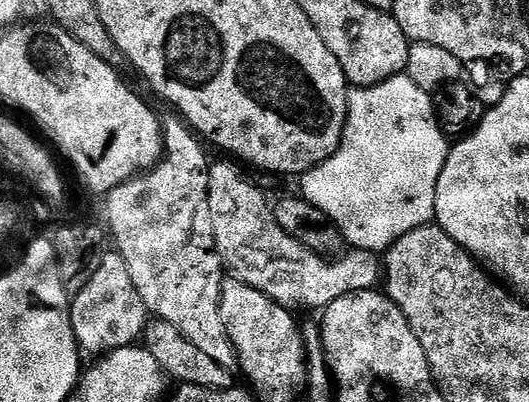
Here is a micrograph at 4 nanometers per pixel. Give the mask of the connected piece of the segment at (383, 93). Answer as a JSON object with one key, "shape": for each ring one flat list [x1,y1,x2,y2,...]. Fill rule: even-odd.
{"shape":[[401,74,369,88,352,88,348,93,348,117,342,142,326,162,299,177,299,195,326,214,340,231,343,243,362,252,383,254,402,234,423,228,436,219,438,178,446,166,450,140,440,126,437,105,430,92]]}

